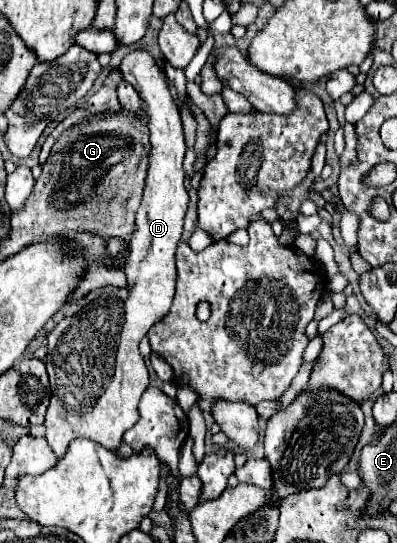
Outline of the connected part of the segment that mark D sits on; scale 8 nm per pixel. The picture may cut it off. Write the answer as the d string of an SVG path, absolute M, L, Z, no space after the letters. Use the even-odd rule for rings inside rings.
M138 49L138 51L128 53L122 59L120 73L140 93L140 97L146 103L152 153L150 153L150 165L148 165L148 177L146 177L142 203L140 203L138 215L136 215L136 231L130 239L130 255L124 263L124 271L126 271L126 279L128 279L126 287L114 289L112 293L102 293L92 303L88 303L84 309L80 309L76 315L64 317L48 333L48 345L46 345L48 353L44 357L44 363L46 363L48 375L50 375L52 399L50 399L50 407L48 407L44 425L46 425L46 439L58 457L64 457L70 441L74 441L78 437L86 437L90 441L96 441L96 443L104 445L106 449L116 449L122 441L124 431L128 431L138 421L138 401L140 401L144 389L148 387L148 369L146 369L144 357L138 351L138 343L148 333L148 329L168 313L172 299L174 299L174 289L176 289L174 255L176 255L176 247L180 243L185 213L189 205L189 195L184 186L183 163L186 141L184 141L182 121L180 121L176 105L170 97L166 75L158 69L154 57L148 51Z

